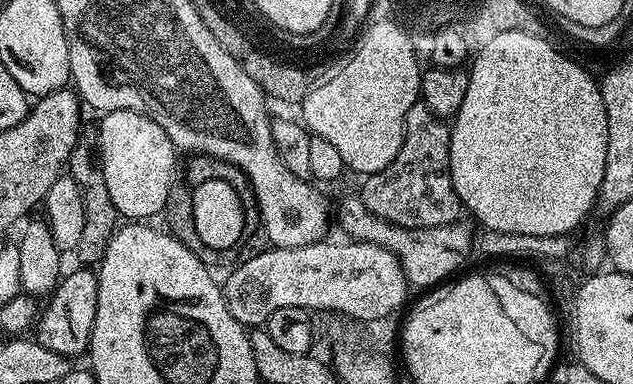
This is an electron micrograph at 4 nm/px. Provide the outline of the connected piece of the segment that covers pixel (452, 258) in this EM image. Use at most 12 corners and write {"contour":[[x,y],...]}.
{"contour":[[361,197],[336,206],[356,242],[387,249],[411,287],[445,283],[471,257],[462,220],[404,228]]}

